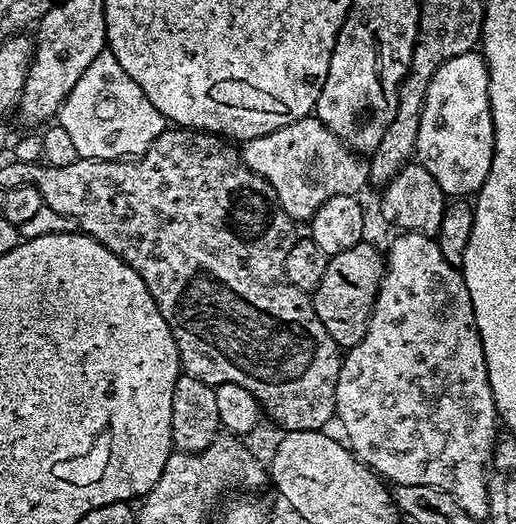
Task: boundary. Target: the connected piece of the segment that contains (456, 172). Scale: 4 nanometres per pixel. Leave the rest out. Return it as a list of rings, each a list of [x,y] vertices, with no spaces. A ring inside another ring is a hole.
[[[477,51],[465,52],[456,58],[448,58],[428,86],[428,98],[424,98],[424,114],[420,118],[417,159],[436,178],[440,190],[450,198],[473,197],[484,186],[494,153],[494,123],[490,113],[488,94],[488,70],[486,60]]]

